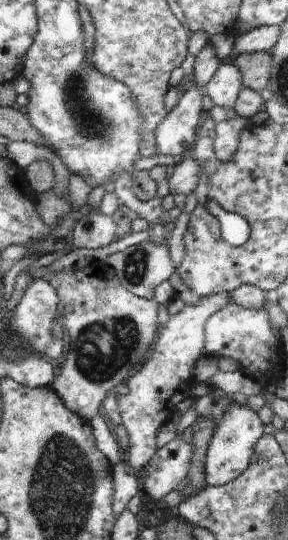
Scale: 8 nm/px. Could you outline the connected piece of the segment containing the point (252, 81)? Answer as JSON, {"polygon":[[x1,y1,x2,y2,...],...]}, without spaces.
{"polygon":[[251,52,232,55,229,62,241,74,242,85,260,92,268,84,271,56,269,52]]}

